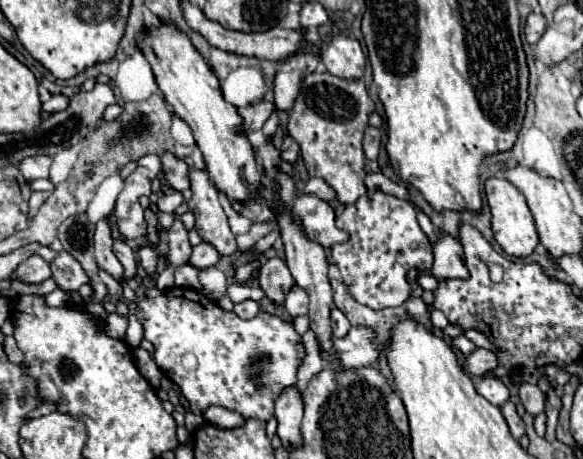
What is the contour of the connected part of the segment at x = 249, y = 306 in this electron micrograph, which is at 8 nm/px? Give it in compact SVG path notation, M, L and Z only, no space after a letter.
M245 300L245 302L239 302L235 304L235 310L233 310L239 318L243 320L249 320L249 318L255 318L257 312L259 312L259 304L253 302L253 300Z

